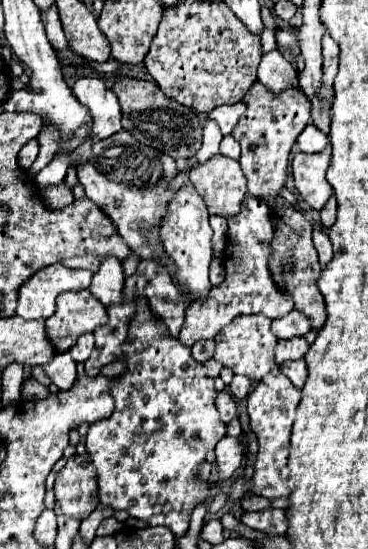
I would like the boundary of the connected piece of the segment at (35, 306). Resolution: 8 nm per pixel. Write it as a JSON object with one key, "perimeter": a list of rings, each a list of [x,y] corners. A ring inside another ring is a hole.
{"perimeter":[[[46,266],[32,274],[18,290],[16,314],[24,320],[50,318],[54,314],[54,300],[66,290],[88,288],[92,272],[74,270],[66,266]]]}

